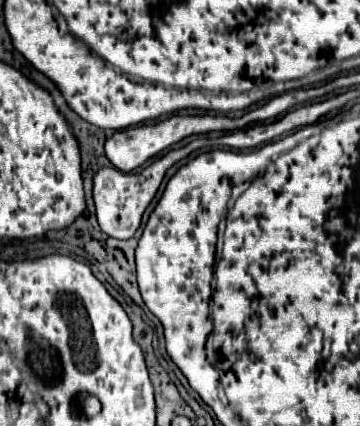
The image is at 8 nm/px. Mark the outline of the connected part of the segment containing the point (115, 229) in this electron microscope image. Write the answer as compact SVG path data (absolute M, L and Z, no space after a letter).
M194 140L184 148L170 150L166 156L162 156L160 160L156 160L154 164L150 164L148 168L144 168L138 174L122 174L116 168L102 168L94 176L94 204L96 204L96 218L98 218L102 232L106 232L108 236L118 238L118 240L132 238L140 226L144 210L148 208L148 204L152 202L152 198L156 196L156 192L160 188L160 184L166 176L166 170L172 164L176 164L176 160L182 160L184 156L192 154L198 148L202 148L202 140Z

